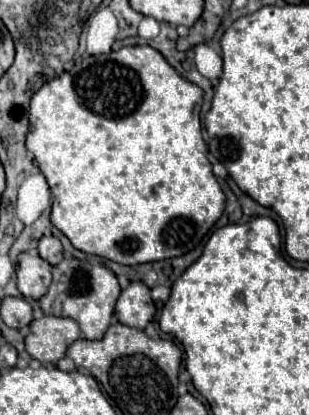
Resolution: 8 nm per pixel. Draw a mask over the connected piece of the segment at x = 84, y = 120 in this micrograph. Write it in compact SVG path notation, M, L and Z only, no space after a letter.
M149 45L143 47L123 47L119 51L111 51L107 55L85 57L73 65L71 71L61 73L47 81L31 99L31 117L29 117L29 133L25 147L37 161L41 173L45 175L51 193L53 193L53 209L51 223L71 241L71 245L83 253L99 255L111 259L121 265L139 265L149 261L161 261L169 257L179 257L201 243L213 223L221 217L225 209L225 195L211 171L211 163L207 159L207 147L201 137L201 103L203 91L195 83L177 75L177 71L163 59L159 51Z

